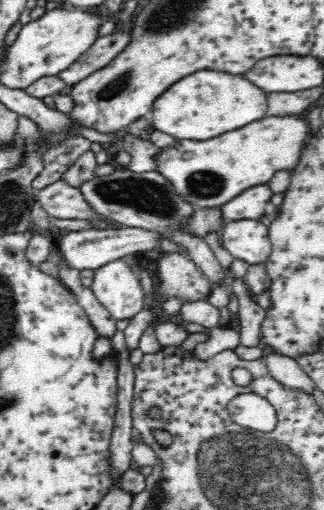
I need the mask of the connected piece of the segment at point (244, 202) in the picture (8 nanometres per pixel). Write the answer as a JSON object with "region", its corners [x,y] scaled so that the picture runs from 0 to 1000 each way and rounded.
{"region":[[[827,361],[765,369],[731,388],[679,406],[679,422],[694,437],[747,431],[802,431],[818,424],[821,402],[836,396],[840,375]]]}

